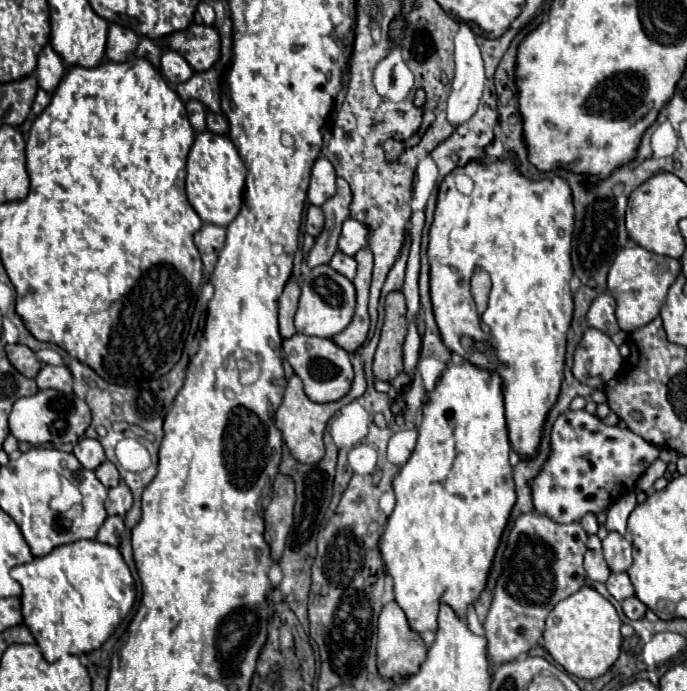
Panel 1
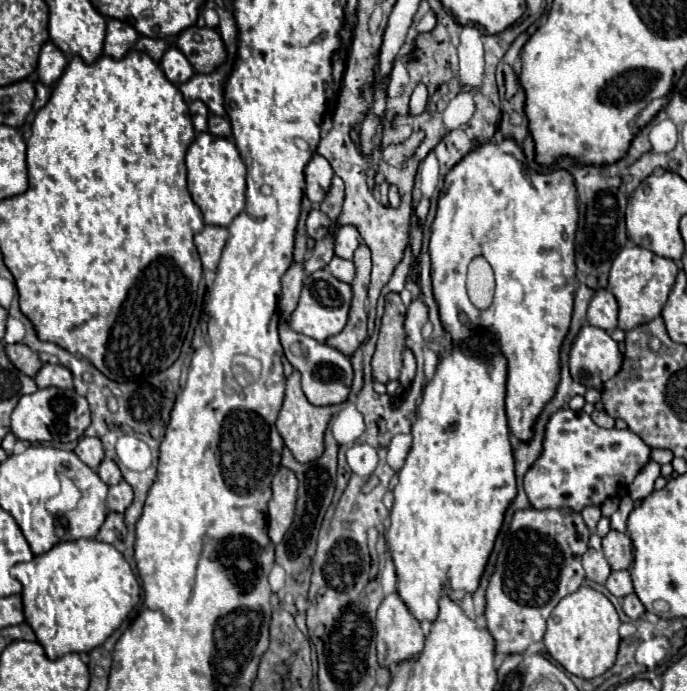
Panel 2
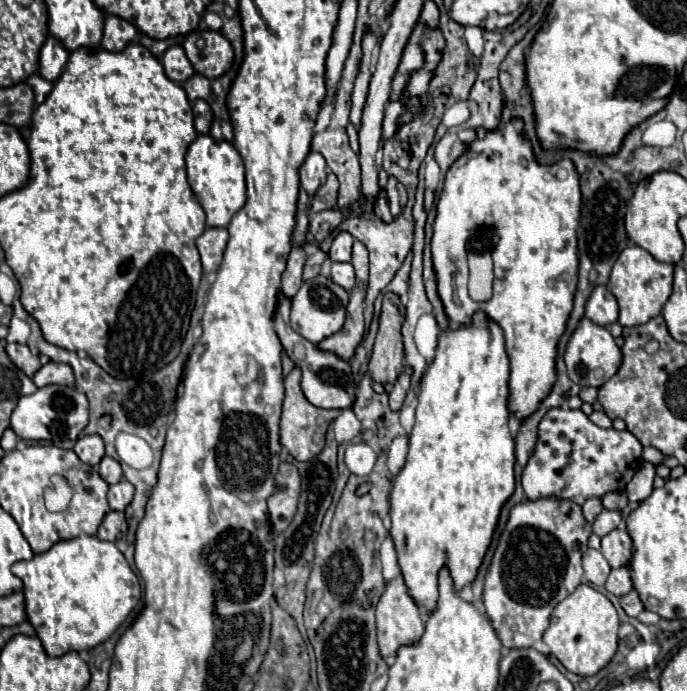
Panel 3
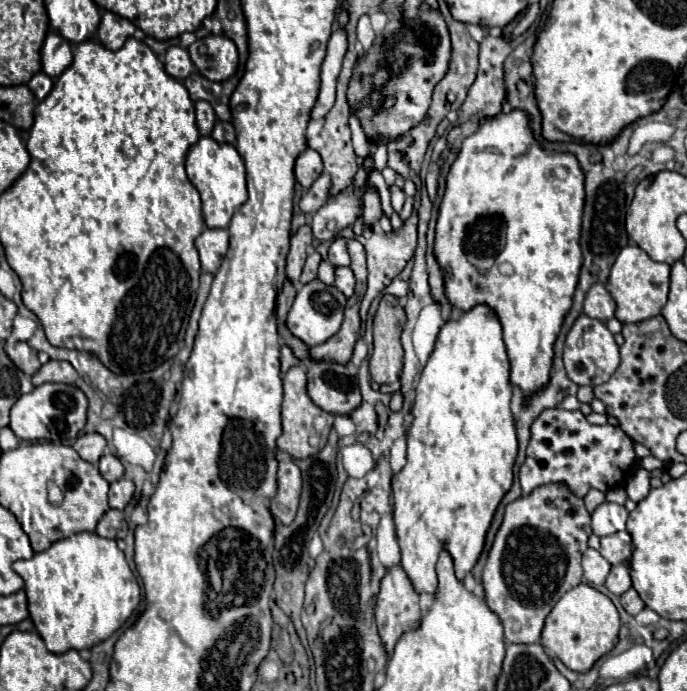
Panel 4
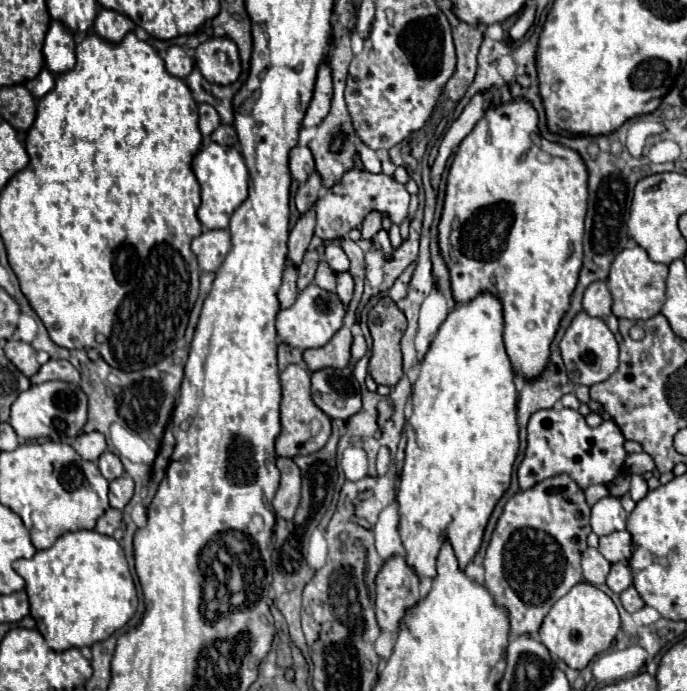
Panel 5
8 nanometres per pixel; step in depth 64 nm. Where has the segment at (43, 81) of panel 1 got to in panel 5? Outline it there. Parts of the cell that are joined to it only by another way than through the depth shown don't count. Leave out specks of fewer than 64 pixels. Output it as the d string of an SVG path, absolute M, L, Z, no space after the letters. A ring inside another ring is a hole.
M52 22L44 42L44 58L46 58L48 72L56 76L60 72L68 72L68 68L76 64L74 46L76 46L74 36L60 22Z

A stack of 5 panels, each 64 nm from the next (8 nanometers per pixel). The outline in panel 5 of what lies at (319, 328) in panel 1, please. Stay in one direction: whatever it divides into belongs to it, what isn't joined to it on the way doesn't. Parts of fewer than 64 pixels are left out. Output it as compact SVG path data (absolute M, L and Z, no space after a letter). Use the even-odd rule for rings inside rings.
M310 284L298 294L294 306L278 314L276 330L278 330L278 336L290 346L296 346L302 350L320 348L340 330L344 312L346 312L346 306L340 304L340 298L336 296L336 292L328 292L316 284Z

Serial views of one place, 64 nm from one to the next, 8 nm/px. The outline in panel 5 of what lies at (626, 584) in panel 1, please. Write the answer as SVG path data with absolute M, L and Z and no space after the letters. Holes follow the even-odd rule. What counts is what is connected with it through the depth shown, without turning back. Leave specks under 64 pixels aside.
M616 562L616 564L612 564L610 574L608 574L608 578L606 578L606 586L608 586L612 592L616 592L616 594L620 594L620 592L624 592L626 588L630 588L630 586L632 586L630 566L628 566L626 562Z

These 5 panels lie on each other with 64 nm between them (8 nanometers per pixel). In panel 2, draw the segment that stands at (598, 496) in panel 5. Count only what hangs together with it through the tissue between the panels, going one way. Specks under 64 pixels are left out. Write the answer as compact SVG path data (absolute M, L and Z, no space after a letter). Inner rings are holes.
M584 508L582 510L582 518L586 522L586 526L590 528L590 532L596 530L596 524L600 520L600 508Z

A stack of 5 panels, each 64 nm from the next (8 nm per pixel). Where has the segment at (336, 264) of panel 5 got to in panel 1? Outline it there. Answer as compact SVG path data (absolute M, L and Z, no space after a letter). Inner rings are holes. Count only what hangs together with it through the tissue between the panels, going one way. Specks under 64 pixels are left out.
M346 218L344 226L342 226L342 234L338 240L338 248L348 254L354 256L360 248L364 248L368 244L368 226L360 224L358 220Z

